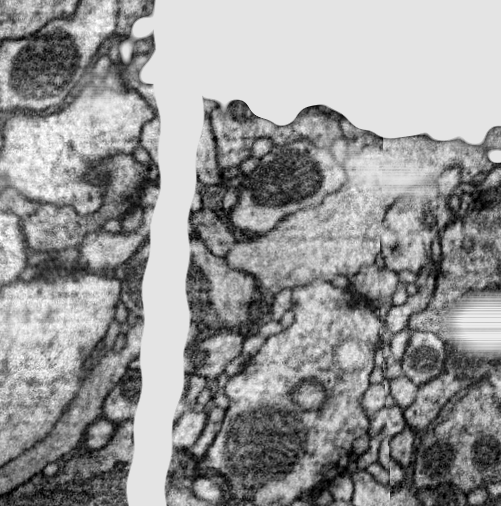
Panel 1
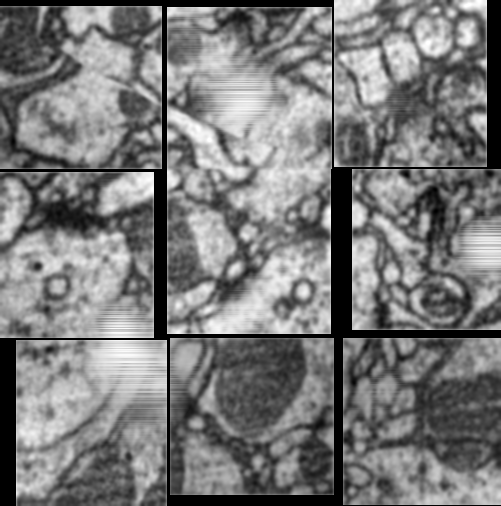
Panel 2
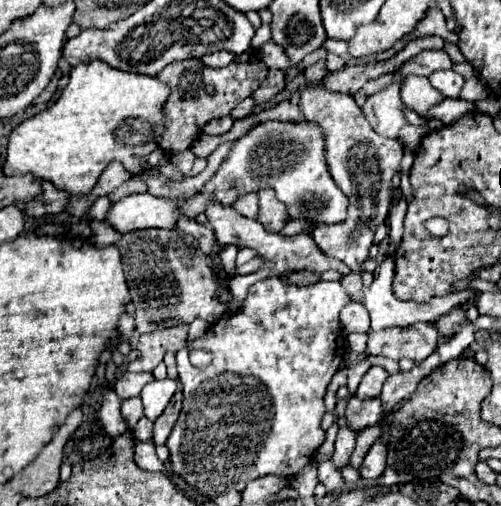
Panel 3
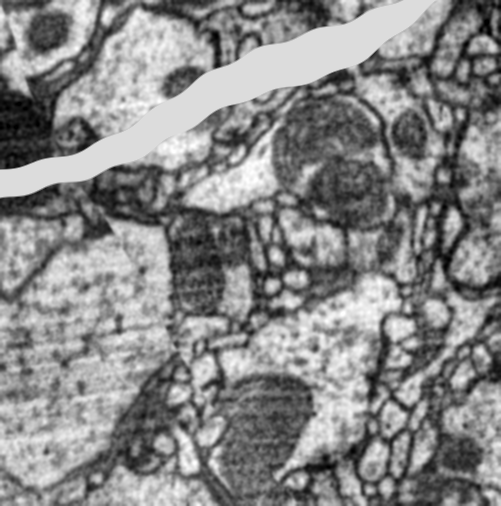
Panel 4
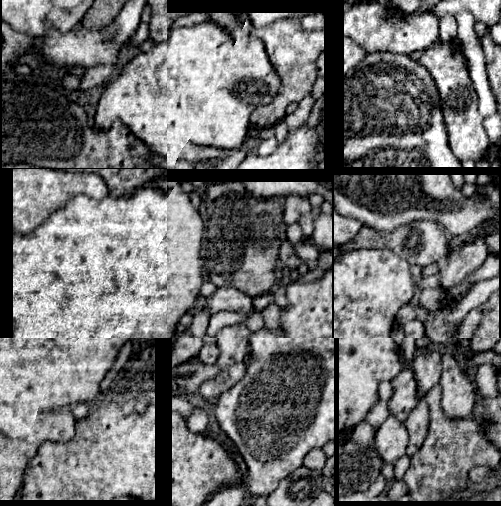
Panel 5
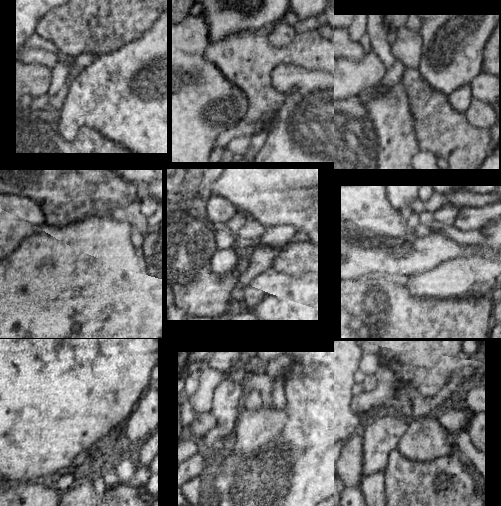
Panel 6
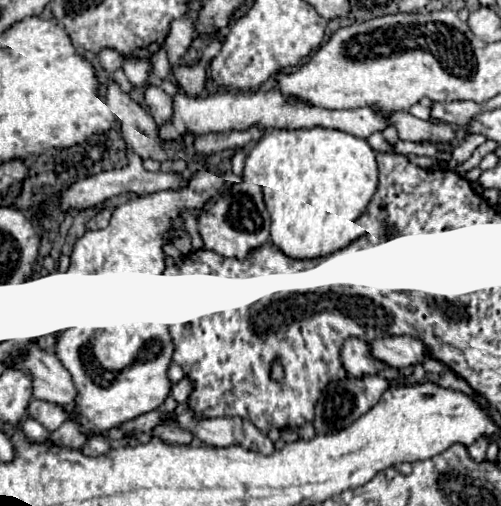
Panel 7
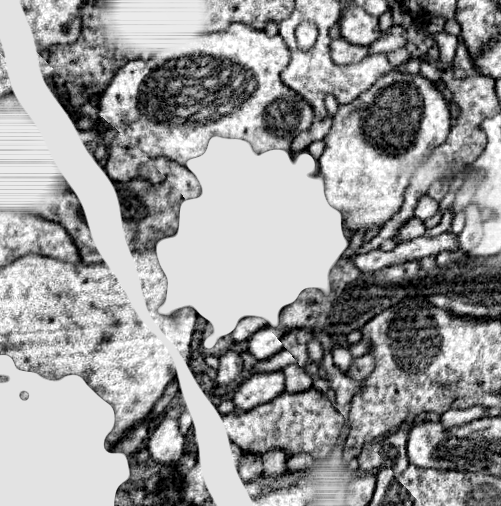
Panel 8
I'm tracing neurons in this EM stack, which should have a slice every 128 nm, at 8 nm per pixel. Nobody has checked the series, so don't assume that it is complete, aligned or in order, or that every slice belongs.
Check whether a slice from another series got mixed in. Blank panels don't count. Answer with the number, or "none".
7

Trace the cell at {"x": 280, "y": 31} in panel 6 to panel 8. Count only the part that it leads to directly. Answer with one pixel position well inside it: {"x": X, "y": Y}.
{"x": 343, "y": 53}

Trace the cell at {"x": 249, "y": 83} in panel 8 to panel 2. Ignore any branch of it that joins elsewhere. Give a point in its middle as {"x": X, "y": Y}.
{"x": 83, "y": 120}

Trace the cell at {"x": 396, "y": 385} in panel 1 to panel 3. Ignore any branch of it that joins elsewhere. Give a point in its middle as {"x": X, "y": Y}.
{"x": 370, "y": 388}

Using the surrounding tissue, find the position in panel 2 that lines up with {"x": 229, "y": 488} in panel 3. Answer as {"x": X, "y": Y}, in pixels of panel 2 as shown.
{"x": 263, "y": 445}

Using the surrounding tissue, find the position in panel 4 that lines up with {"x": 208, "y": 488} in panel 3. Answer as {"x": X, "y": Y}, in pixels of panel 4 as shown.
{"x": 253, "y": 494}

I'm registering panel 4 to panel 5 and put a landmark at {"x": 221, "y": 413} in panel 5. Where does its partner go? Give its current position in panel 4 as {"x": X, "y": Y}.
{"x": 211, "y": 467}

